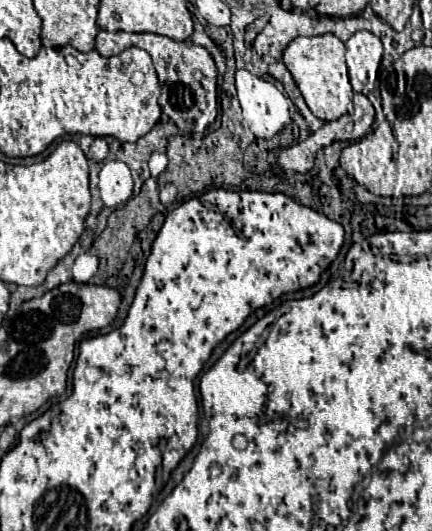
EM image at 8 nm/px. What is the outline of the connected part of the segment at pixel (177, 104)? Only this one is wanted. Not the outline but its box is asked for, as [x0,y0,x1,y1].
[95,30,217,134]

